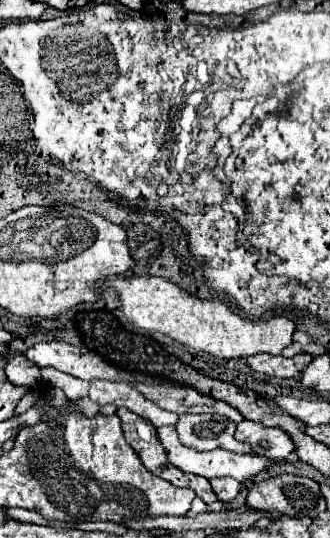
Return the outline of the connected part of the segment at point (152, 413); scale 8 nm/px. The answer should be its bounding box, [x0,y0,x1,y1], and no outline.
[89,380,179,426]

